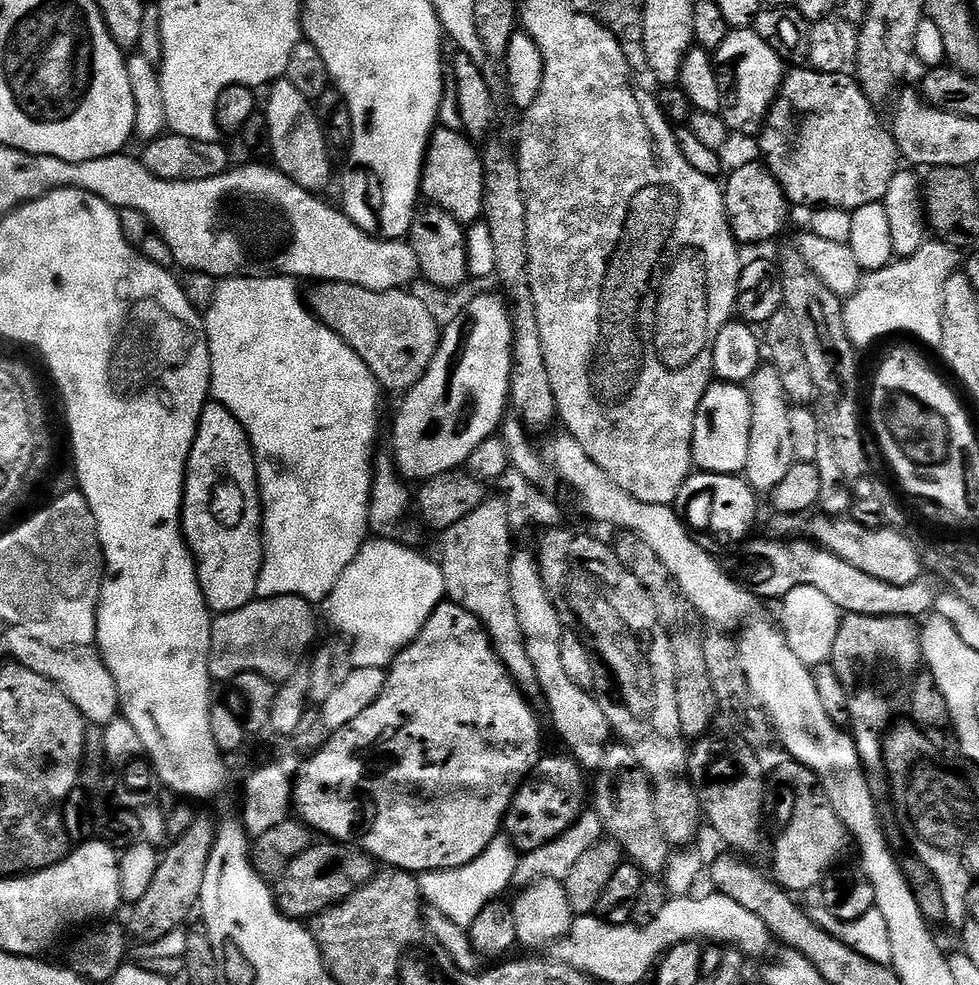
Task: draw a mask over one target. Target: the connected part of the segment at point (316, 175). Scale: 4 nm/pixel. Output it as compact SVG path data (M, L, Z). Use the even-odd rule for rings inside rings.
M287 78L275 81L272 90L268 96L268 105L263 105L262 108L270 130L271 159L275 167L307 192L323 193L323 188L332 180L333 157L322 134L322 126L316 116L313 101L308 100L306 94L302 94L294 86L290 86Z

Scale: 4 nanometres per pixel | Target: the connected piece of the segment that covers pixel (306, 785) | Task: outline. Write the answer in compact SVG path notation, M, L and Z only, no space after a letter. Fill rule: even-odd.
M441 602L434 614L430 614L426 626L416 635L414 642L410 642L392 661L387 669L384 689L379 698L370 706L366 706L366 710L362 710L362 714L358 714L354 722L331 733L326 746L322 746L322 750L318 750L301 763L304 765L297 776L295 773L292 790L295 815L313 833L321 832L324 835L321 837L329 841L361 848L373 860L392 870L419 874L466 866L480 857L482 850L486 850L486 846L492 844L494 837L501 835L504 815L508 813L517 788L535 770L536 763L542 758L540 724L536 721L531 707L533 708L533 705L528 697L521 692L520 687L513 682L502 662L496 657L492 643L489 642L478 618L474 618L474 614L470 614L462 606Z

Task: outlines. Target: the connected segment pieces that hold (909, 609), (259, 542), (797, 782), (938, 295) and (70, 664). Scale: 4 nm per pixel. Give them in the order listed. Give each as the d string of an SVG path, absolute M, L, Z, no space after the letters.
M780 538L756 540L752 544L752 584L751 591L757 597L779 601L794 586L814 586L826 594L840 608L841 613L853 616L907 616L924 618L936 607L938 584L931 575L921 574L906 586L894 586L878 578L870 578L862 570L842 562L818 544L804 538L792 538L785 542Z
M210 402L202 410L200 421L198 422L198 430L196 431L196 437L194 438L194 446L190 450L188 475L184 477L182 527L184 530L184 538L188 542L188 549L192 551L192 558L196 562L196 573L200 579L200 589L213 613L219 614L222 612L233 612L242 606L246 606L251 600L257 599L256 587L258 586L258 578L260 577L262 562L264 561L265 541L265 537L262 535L262 524L260 528L260 515L262 515L262 509L260 506L260 483L256 480L256 459L252 453L252 444L248 441L246 430L236 421L234 414L230 414L230 410L226 410L218 403Z
M785 759L785 764L780 764L776 769L771 769L770 776L780 784L793 784L796 787L796 801L792 804L792 817L788 820L788 825L784 828L784 833L776 840L776 849L772 852L771 879L774 880L785 892L797 894L796 892L808 892L812 887L819 885L824 877L829 875L837 867L840 855L844 852L844 847L849 847L850 837L847 828L834 814L834 806L828 800L828 795L820 787L816 775L806 766L802 766L797 760Z
M932 238L912 256L897 259L860 281L855 293L843 301L844 326L857 349L863 350L879 336L891 332L909 332L924 344L938 346L942 342L942 290L961 267L962 256L953 245Z
M9 627L4 636L4 644L13 661L30 670L34 674L42 674L50 682L54 682L78 706L89 725L99 724L105 726L118 716L120 712L120 699L118 690L108 667L104 665L104 657L95 647L87 648L51 648L26 634L21 628Z

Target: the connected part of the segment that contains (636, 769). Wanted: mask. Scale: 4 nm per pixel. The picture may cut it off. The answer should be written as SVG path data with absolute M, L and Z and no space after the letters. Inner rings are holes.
M623 742L609 743L606 758L595 773L596 804L594 810L600 815L605 833L620 845L621 852L641 873L656 878L664 872L670 857L668 839L656 821L652 786L648 775L638 766L638 758Z

